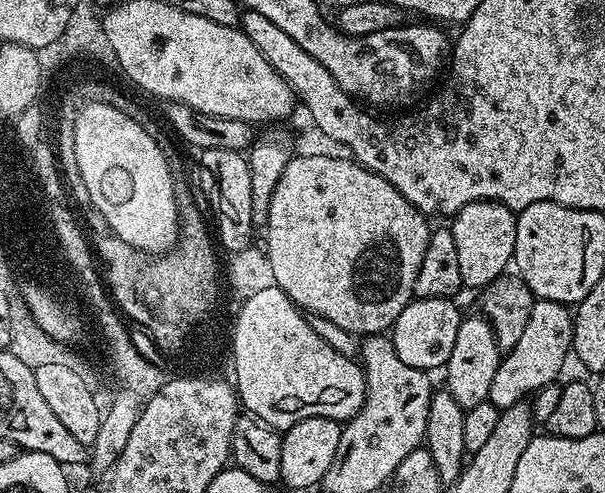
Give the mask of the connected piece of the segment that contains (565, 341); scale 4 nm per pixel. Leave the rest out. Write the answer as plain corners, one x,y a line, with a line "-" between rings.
535,300
532,315
528,315
528,324
516,347
499,360
496,375
492,378
490,402
501,411
518,401
526,401
548,383
558,381
566,365
566,356
571,356
573,343
574,313
558,301

